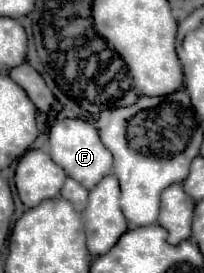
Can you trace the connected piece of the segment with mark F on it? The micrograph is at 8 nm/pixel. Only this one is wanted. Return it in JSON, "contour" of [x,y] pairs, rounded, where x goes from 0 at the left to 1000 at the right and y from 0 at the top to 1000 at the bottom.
{"contour":[[[284,440],[245,469],[245,571],[284,608],[314,608],[324,637],[451,696],[490,652],[549,630],[549,557],[490,520],[480,476],[412,440]]]}

